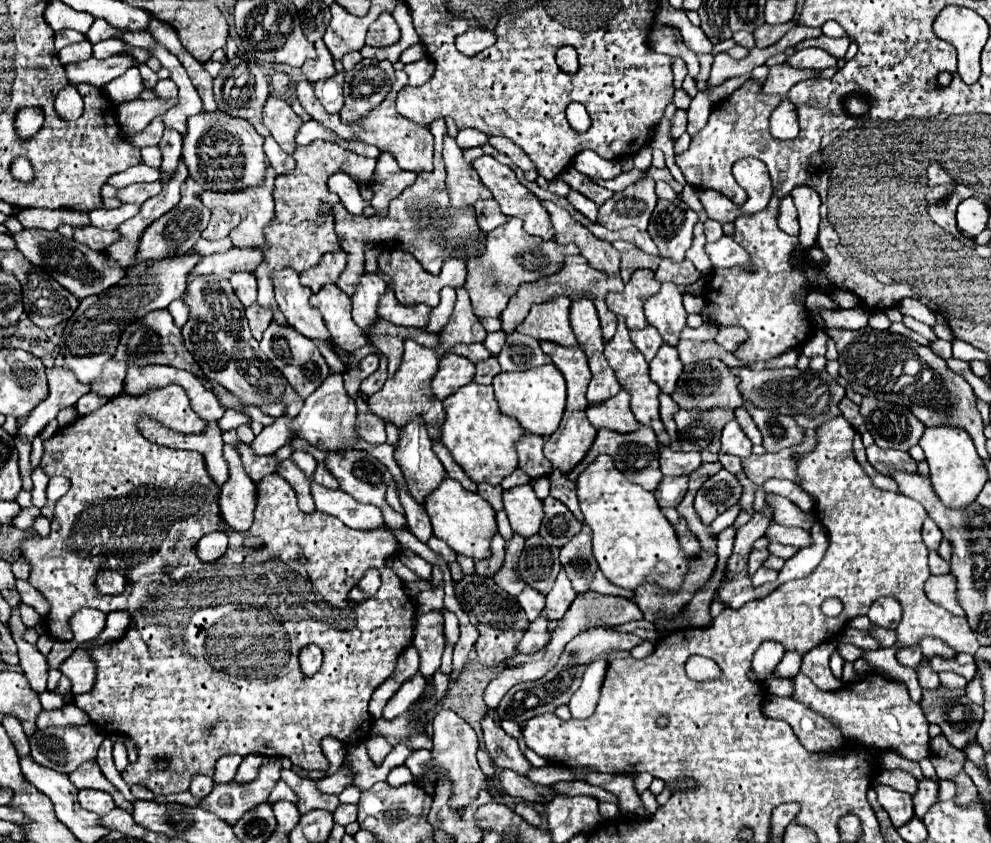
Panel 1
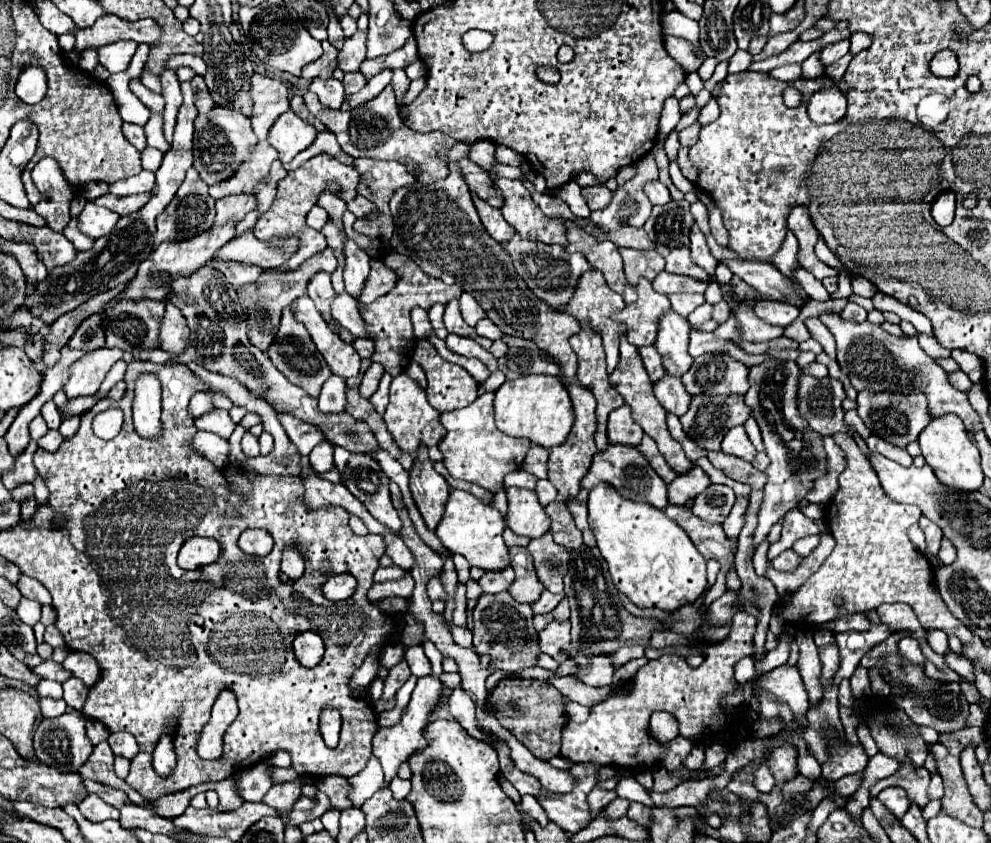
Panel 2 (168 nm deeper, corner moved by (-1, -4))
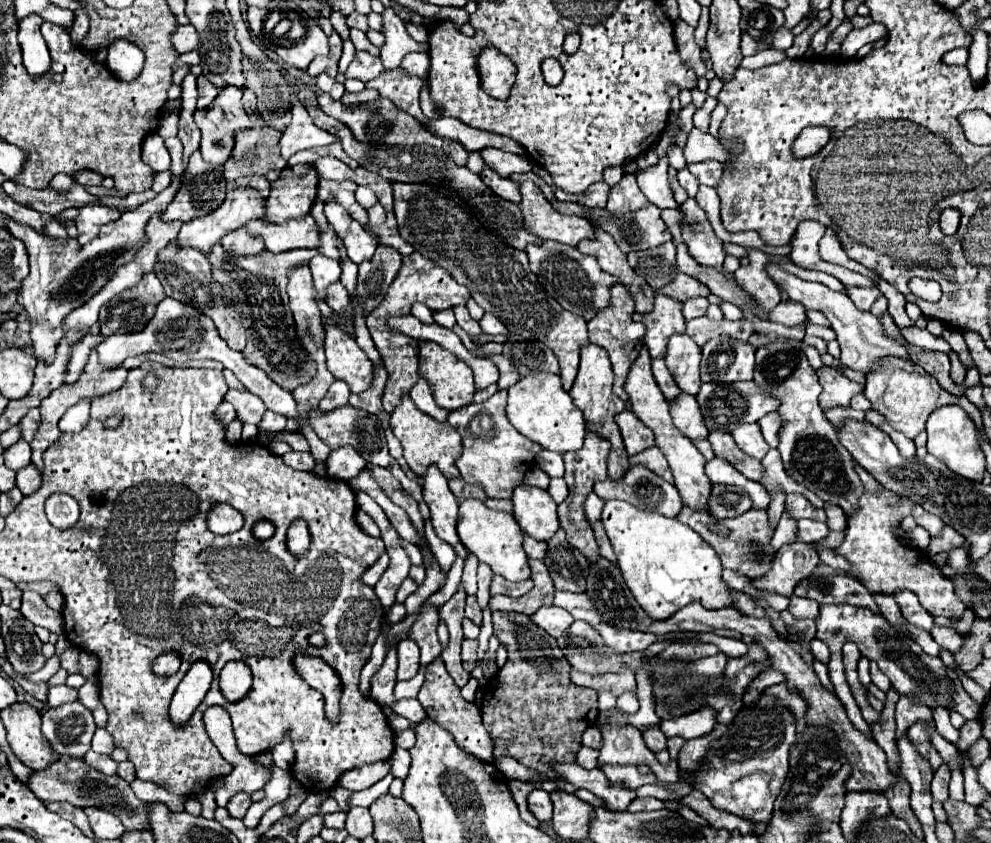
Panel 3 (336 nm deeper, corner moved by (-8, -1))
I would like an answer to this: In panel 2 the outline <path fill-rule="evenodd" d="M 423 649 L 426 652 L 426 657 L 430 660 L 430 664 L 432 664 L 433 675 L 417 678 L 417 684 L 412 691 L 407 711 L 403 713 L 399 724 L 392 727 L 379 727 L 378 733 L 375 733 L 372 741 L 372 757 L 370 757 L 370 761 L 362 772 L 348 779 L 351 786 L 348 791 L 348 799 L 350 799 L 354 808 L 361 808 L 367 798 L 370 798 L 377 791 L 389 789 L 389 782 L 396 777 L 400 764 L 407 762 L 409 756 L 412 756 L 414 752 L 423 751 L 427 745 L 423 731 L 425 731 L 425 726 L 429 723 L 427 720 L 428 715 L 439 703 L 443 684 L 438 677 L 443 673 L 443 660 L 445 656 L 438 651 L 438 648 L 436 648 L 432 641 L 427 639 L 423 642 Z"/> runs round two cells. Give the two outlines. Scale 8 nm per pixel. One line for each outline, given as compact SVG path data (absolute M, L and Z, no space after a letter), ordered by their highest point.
M427 639L423 642L423 649L426 652L426 657L430 660L430 664L432 664L433 675L417 678L416 687L412 691L410 703L408 703L406 713L402 715L402 720L396 726L379 727L378 733L375 733L372 741L372 757L378 758L384 773L381 789L389 789L389 782L396 777L400 764L407 762L409 756L412 756L414 752L423 751L427 745L423 731L425 731L425 726L429 723L427 720L428 715L439 703L443 684L438 677L443 673L443 660L445 656L438 651L438 648L436 648L432 641Z
M370 757L364 770L348 779L351 786L348 791L348 799L350 799L352 807L361 808L367 798L381 790L383 781L384 773L378 758Z

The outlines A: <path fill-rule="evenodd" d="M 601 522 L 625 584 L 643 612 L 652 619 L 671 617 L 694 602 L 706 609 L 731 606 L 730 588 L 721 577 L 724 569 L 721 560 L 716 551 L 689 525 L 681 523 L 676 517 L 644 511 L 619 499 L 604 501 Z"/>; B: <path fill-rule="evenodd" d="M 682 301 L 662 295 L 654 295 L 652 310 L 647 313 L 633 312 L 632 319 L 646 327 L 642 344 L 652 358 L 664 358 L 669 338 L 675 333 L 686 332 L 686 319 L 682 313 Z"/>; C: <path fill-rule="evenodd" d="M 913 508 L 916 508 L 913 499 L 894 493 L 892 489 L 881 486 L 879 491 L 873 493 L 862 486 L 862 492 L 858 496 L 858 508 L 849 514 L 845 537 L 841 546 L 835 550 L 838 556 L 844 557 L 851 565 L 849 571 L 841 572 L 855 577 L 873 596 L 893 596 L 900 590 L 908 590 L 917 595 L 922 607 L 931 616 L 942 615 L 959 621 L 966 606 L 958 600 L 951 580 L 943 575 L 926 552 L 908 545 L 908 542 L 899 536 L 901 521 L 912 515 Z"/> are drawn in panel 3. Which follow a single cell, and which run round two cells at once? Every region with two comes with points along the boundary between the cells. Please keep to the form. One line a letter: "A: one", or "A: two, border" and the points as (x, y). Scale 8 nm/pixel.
A: one
B: one
C: one

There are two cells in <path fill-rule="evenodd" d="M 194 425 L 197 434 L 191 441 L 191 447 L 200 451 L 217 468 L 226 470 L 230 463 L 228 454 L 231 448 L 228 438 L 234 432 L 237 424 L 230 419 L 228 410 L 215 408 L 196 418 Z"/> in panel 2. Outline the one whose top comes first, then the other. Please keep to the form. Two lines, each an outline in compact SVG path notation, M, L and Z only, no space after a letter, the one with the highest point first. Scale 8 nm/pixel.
M215 408L196 418L194 421L197 431L208 431L228 439L234 432L237 424L230 419L228 410Z
M197 431L191 441L191 447L195 448L195 451L200 451L217 468L226 470L230 466L228 454L231 448L228 439L208 431Z

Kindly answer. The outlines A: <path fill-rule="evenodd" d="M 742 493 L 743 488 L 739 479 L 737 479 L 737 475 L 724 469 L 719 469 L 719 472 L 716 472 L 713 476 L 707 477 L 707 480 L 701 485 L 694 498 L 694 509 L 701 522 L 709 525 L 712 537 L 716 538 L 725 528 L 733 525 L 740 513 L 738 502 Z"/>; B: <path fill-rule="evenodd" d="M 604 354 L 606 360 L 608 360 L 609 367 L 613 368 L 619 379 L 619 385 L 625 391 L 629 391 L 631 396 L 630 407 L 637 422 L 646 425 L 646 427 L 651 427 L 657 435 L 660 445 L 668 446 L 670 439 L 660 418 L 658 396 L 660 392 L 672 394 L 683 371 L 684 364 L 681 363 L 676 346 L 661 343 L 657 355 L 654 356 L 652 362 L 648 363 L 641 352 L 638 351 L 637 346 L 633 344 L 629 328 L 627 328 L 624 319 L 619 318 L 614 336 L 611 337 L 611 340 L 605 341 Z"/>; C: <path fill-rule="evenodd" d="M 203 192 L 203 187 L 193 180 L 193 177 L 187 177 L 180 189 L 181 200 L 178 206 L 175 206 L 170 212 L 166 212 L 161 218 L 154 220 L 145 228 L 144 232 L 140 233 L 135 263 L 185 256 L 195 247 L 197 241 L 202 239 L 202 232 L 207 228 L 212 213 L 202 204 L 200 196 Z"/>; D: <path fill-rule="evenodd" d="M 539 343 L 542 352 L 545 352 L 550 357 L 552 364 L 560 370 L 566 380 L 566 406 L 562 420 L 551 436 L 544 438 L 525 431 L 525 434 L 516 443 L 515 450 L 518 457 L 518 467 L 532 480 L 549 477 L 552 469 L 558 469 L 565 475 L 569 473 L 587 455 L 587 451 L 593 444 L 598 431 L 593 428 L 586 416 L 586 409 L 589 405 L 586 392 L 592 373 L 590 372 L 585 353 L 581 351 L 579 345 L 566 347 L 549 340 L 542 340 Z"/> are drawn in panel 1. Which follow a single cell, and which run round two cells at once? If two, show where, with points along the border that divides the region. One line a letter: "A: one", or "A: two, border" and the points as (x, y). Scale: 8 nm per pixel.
A: two, border (737, 503), (723, 511), (710, 525)
B: two, border (648, 363), (649, 376), (656, 383), (660, 391)
C: one
D: two, border (545, 438), (541, 449), (552, 468)

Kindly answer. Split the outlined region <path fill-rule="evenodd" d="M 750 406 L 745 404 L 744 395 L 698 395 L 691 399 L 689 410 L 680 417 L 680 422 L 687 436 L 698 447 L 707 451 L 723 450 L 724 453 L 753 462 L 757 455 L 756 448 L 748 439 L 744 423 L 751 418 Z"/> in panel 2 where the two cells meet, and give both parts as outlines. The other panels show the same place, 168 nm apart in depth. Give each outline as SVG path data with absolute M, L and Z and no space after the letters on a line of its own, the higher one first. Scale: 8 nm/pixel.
M698 395L691 399L689 410L680 417L680 422L687 436L694 440L698 447L707 451L719 451L722 439L731 428L744 425L752 412L745 404L744 395Z
M744 425L735 426L724 435L721 443L724 453L742 458L745 462L753 462L757 455L756 448L748 439Z

